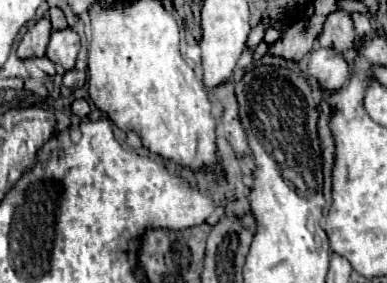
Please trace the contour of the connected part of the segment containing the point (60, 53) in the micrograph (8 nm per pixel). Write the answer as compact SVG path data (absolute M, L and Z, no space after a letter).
M73 29L51 33L51 41L47 45L47 57L55 65L61 65L65 71L73 69L77 53L79 53L79 35Z

